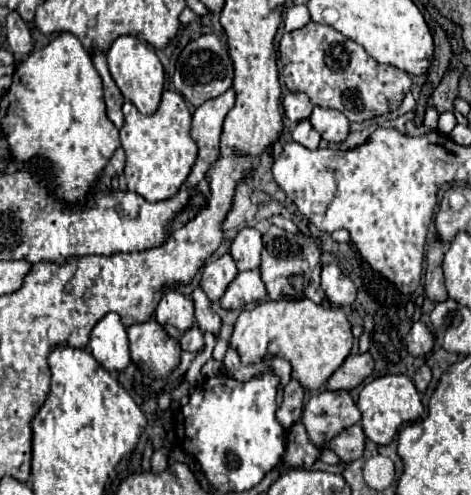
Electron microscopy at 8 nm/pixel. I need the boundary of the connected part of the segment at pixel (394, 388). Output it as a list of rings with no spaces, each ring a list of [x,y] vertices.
[[[384,375],[366,383],[358,397],[358,409],[362,413],[362,429],[376,445],[388,445],[404,423],[416,421],[424,411],[420,395],[406,375]]]

